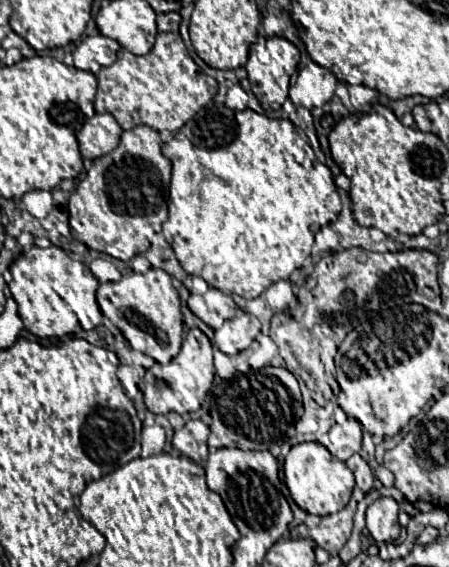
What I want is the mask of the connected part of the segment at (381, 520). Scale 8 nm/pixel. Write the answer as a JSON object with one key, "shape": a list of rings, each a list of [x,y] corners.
{"shape":[[[389,496],[375,500],[367,508],[367,516],[365,516],[367,530],[377,544],[399,538],[401,526],[399,526],[397,514],[399,514],[399,504]]]}

